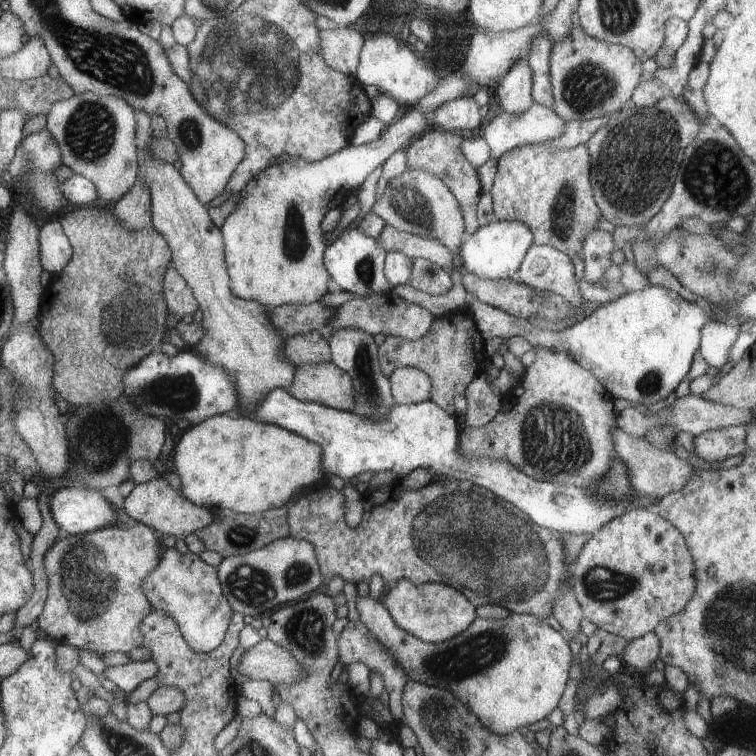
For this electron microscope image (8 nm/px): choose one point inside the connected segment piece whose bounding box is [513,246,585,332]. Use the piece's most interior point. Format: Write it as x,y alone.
543,268

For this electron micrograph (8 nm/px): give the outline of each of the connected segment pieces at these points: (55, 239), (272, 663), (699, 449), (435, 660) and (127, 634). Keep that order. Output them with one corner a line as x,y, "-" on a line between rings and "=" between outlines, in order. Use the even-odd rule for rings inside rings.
49,222
39,228
39,254
41,254
41,268
51,276
57,278
61,270
73,258
73,246
65,232
61,232
59,222
=
259,640
249,652
241,654
237,672
249,680
265,680
271,686
297,684
303,680
301,664
271,640
=
729,426
695,436
691,456
715,466
731,456
739,456
745,448
745,426
=
357,594
353,604
357,622
385,646
393,660
403,668
407,680
449,690
469,712
473,712
473,716
477,716
489,734
503,736
519,730
525,732
531,724
547,718
559,704
573,654
569,642
541,618
529,614
509,614
505,620
475,618
461,634
441,644
427,644
397,628
381,602
=
115,508
115,512
117,522
113,522
113,526
105,526
91,534
57,538
57,542
45,554
49,592
45,610
41,612
41,618
37,618
39,630
53,638
55,644
65,644
97,656
127,654
133,648
141,648
141,642
145,642
141,634
141,622
153,614
153,608
141,590
141,582
145,582
145,576
149,576
149,572
157,566
161,554
161,544
151,528
135,522
121,508

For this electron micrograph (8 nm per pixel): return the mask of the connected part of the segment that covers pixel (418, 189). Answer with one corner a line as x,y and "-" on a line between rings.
405,170
401,176
387,180
387,186
379,200
375,200
371,214
381,218
385,226
395,228
397,232
429,238
441,242
453,256
461,252
461,234
463,216
459,212
459,204
447,186
429,172
423,170

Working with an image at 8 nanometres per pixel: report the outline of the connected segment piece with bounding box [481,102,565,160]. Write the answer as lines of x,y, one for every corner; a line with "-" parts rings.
531,102
531,106
521,112
521,114
507,114
505,110
499,110
495,116
491,116
491,122
489,124
483,124
483,140
485,144
489,146
489,154
491,158
499,160
505,152
513,150
513,148
521,148
521,146
529,146
529,144
537,144
537,142
545,142
545,140
555,140
561,130
563,130
563,120
559,116
555,116
553,110
545,108
545,106
539,106
535,102

